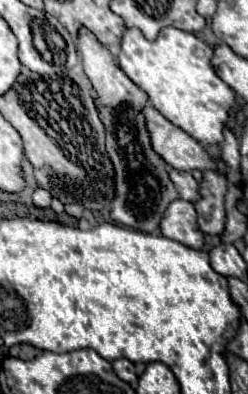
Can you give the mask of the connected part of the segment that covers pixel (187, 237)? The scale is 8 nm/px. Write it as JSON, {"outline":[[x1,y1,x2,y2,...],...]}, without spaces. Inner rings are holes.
{"outline":[[176,199,168,205,160,221,160,231,164,237,178,241,182,245,188,245,190,249,204,247,204,235,198,231,194,205,188,201]]}

